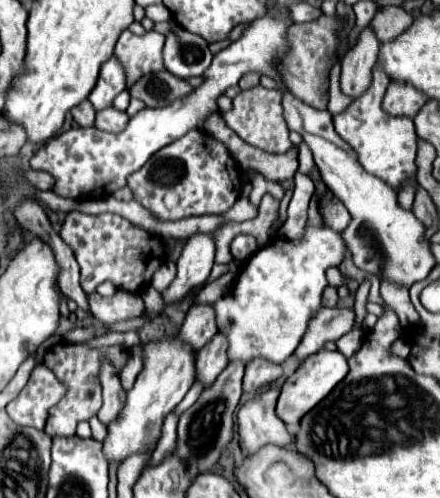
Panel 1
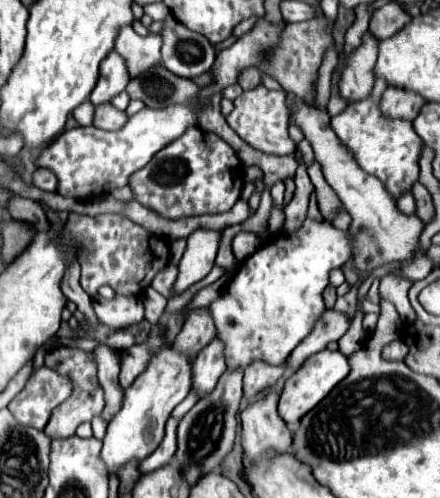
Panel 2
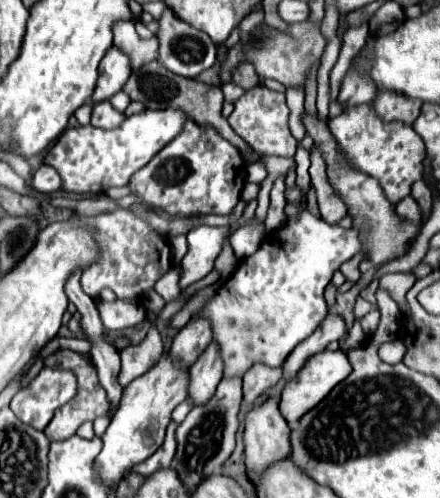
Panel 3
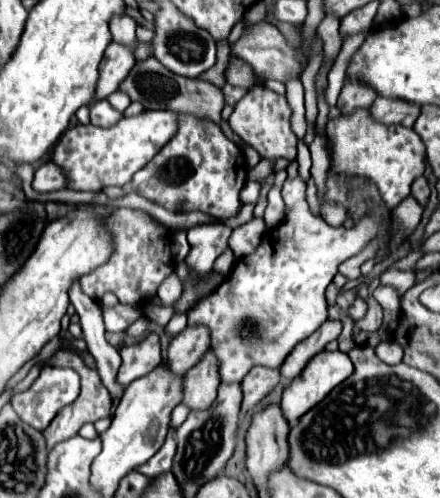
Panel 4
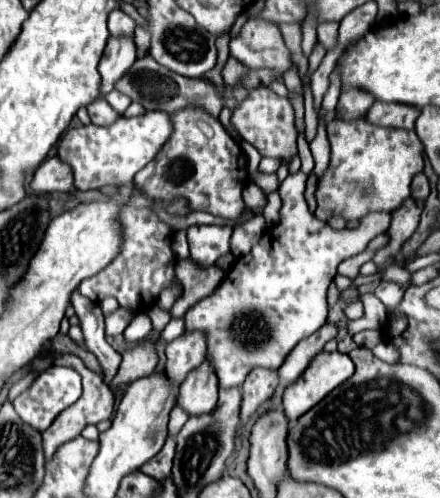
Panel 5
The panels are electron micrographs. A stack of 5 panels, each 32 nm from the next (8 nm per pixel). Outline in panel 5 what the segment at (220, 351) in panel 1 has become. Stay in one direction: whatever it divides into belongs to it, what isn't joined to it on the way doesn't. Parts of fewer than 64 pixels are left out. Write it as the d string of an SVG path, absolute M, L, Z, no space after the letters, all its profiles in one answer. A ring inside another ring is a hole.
M204 360L182 382L178 406L182 406L190 416L198 416L216 408L216 400L218 400L218 376L210 360Z

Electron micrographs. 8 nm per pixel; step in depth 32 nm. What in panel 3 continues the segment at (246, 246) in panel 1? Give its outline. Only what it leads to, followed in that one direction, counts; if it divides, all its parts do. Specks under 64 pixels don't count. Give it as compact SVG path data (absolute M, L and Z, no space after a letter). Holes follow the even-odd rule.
M260 224L254 226L242 226L238 228L232 236L230 236L230 244L234 248L234 254L238 260L244 260L246 256L250 256L252 252L256 252L256 248L262 244L264 238L264 228Z

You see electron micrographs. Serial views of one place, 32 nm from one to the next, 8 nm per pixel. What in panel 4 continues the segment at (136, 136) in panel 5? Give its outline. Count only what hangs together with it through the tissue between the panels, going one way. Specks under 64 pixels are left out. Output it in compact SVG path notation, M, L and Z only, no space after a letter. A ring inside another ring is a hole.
M144 110L138 116L122 118L112 128L96 128L92 124L74 126L60 136L50 160L68 176L66 186L70 190L100 192L106 186L126 186L132 176L174 138L176 130L178 112L172 110Z

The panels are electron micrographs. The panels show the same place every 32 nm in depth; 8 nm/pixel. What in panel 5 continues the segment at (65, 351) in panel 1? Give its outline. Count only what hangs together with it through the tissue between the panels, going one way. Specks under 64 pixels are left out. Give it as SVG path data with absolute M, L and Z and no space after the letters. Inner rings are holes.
M58 354L58 356L54 358L54 364L70 366L70 368L74 368L74 370L82 376L82 396L76 400L76 404L64 408L64 412L60 412L60 414L56 416L56 420L50 424L50 428L42 432L46 460L52 458L52 452L56 452L56 448L58 448L60 444L64 444L64 442L68 442L68 440L80 436L80 432L82 432L82 428L84 428L86 424L98 424L98 422L102 422L102 420L108 420L108 418L112 416L112 412L114 412L114 394L112 394L110 388L100 380L100 376L98 376L96 372L92 372L92 370L88 370L88 368L84 366L84 362L82 362L78 356L74 356L74 354Z

